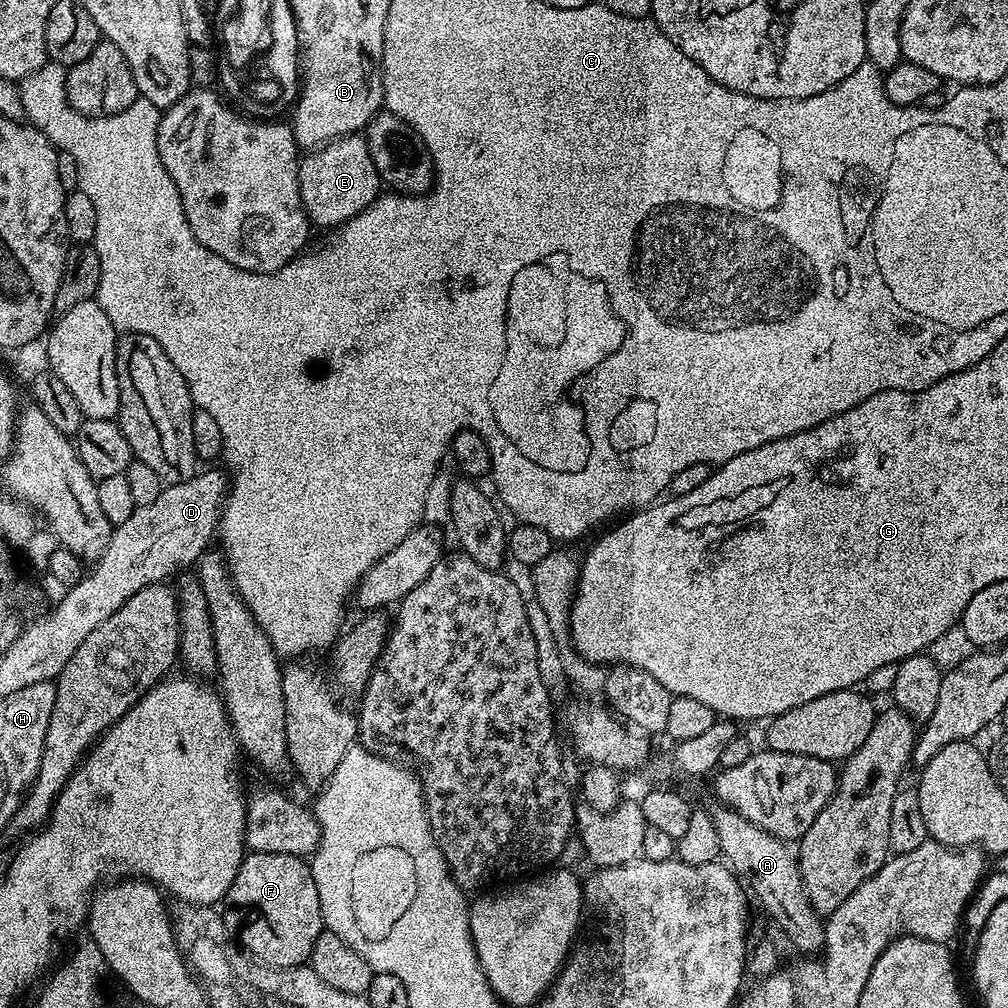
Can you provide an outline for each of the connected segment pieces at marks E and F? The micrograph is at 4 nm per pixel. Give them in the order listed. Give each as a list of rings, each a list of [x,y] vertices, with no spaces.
[[[363,135],[342,136],[309,151],[305,156],[308,157],[300,160],[298,186],[302,206],[315,227],[317,224],[323,230],[339,229],[341,224],[348,223],[350,218],[366,210],[366,206],[370,206],[381,195],[382,181]]]
[[[249,851],[240,863],[240,869],[230,886],[226,900],[227,903],[240,908],[238,943],[241,949],[269,968],[301,967],[311,957],[314,942],[318,942],[320,933],[325,931],[322,910],[318,906],[318,886],[313,869],[307,859],[299,856]]]

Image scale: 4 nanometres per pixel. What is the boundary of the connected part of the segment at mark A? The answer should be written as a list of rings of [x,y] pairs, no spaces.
[[[716,806],[711,809],[714,831],[718,836],[720,856],[726,861],[727,867],[736,873],[746,885],[747,891],[764,907],[764,912],[784,931],[784,936],[800,951],[800,954],[816,954],[824,946],[824,920],[819,912],[812,909],[812,904],[806,898],[806,892],[800,878],[800,865],[787,843],[778,839],[774,834],[762,830],[762,826],[754,826],[746,818],[742,818],[733,808]]]

